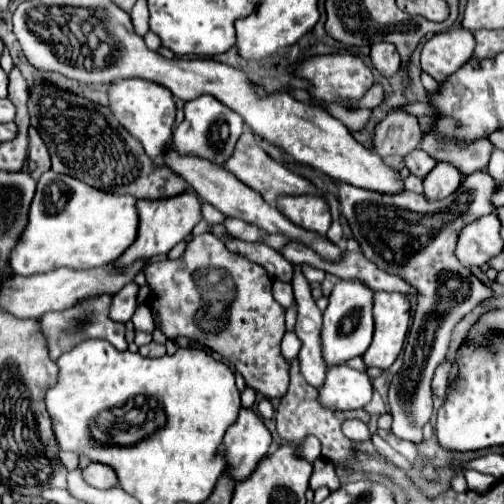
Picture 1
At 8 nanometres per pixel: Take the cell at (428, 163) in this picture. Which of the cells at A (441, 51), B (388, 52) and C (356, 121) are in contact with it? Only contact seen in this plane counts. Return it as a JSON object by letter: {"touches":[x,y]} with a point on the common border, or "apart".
{"A":"apart","B":"apart","C":"apart"}

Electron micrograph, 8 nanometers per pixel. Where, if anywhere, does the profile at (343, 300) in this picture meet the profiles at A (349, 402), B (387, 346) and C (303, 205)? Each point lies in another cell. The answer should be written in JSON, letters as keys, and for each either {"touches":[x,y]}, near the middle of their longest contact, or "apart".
{"A":{"touches":[336,365]},"B":{"touches":[374,324]},"C":"apart"}

